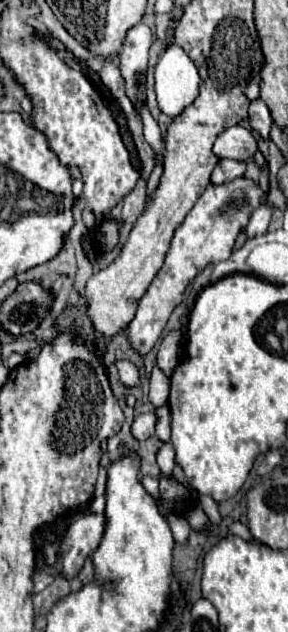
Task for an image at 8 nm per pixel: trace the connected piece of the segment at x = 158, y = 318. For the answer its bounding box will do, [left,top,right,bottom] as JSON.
[128,178,264,356]

